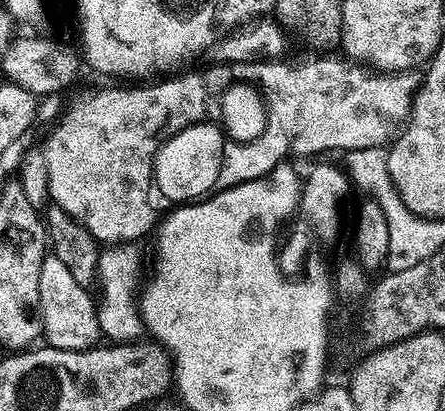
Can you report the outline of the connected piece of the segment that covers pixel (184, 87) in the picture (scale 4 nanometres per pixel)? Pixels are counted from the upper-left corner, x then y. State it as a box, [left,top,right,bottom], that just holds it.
[43,72,199,244]

